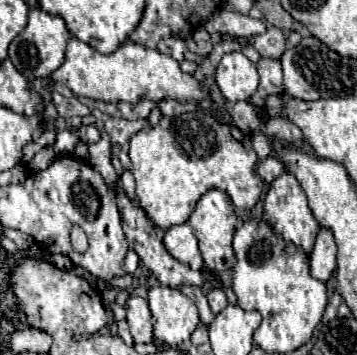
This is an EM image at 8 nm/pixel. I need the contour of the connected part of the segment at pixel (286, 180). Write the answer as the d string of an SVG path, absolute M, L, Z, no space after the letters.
M283 172L279 178L275 178L275 182L269 184L267 188L267 196L265 196L265 204L263 204L263 220L271 226L271 230L275 230L275 234L279 234L283 240L291 242L291 236L299 238L299 246L309 254L313 250L313 242L317 238L319 232L319 224L315 220L315 216L311 214L311 208L307 204L307 196L303 194L303 188L299 186L297 178L291 172Z

